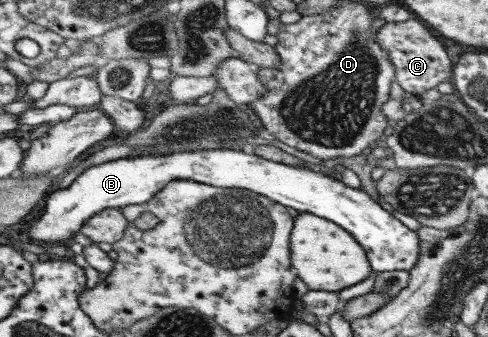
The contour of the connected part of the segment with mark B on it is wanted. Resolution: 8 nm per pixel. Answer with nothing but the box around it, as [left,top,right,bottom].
[27,149,421,272]

